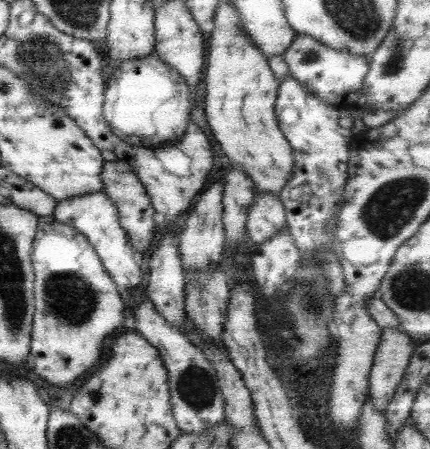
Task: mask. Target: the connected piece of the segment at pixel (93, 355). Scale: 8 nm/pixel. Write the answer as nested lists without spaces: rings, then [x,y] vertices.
[[[52,215],[38,217],[38,230],[32,242],[31,266],[34,274],[34,311],[30,332],[28,362],[31,372],[38,379],[57,388],[73,384],[77,378],[92,370],[103,359],[105,340],[113,338],[123,327],[123,308],[119,293],[111,277],[103,270],[102,262],[94,253],[93,246],[74,228],[57,222]]]

